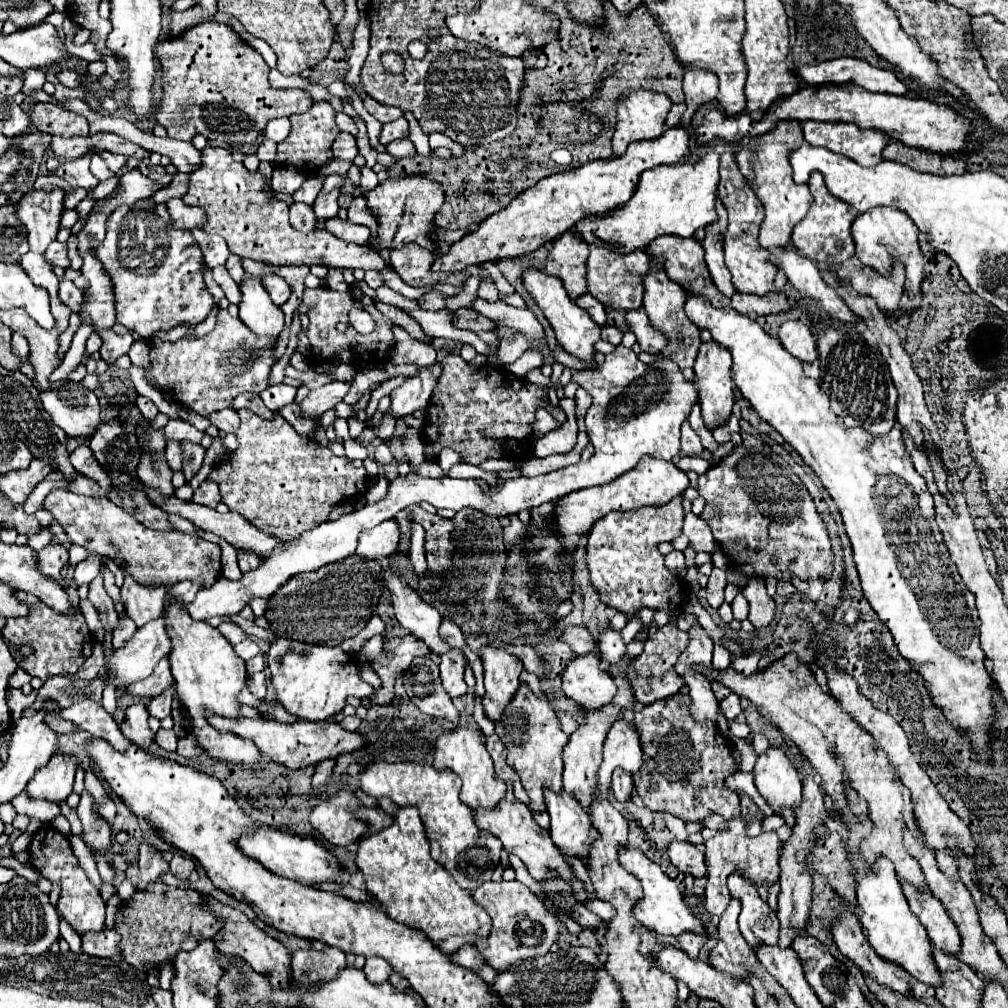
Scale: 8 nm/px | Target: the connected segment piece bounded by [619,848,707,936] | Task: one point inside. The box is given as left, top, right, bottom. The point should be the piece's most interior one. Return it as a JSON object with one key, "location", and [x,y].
{"location":[662,909]}

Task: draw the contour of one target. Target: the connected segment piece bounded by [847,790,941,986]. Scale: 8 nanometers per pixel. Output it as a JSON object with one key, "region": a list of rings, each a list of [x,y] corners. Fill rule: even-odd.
{"region":[[[847,790],[847,792],[849,792],[849,806],[851,806],[853,814],[859,818],[859,822],[849,828],[849,850],[851,850],[851,864],[857,870],[857,900],[859,900],[859,908],[863,910],[861,924],[867,930],[867,940],[883,960],[903,966],[903,970],[907,970],[919,982],[937,986],[937,982],[941,982],[941,976],[937,974],[937,968],[933,966],[931,942],[929,942],[927,932],[921,926],[921,922],[909,910],[909,904],[903,896],[903,890],[901,890],[901,884],[899,884],[893,864],[887,858],[879,858],[877,860],[879,870],[871,872],[867,868],[867,864],[861,862],[861,858],[857,854],[857,844],[869,834],[869,830],[873,826],[869,822],[861,822],[863,818],[867,818],[865,800],[861,800],[857,794],[853,794],[853,790]]]}

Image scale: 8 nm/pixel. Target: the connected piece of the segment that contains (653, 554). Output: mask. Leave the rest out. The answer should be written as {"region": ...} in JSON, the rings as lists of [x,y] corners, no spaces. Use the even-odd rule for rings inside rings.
{"region":[[[681,496],[673,498],[665,506],[655,506],[655,508],[639,508],[633,512],[609,512],[605,518],[597,520],[589,532],[587,538],[587,560],[589,560],[589,574],[591,574],[591,584],[597,590],[601,602],[625,612],[625,614],[635,614],[641,608],[653,608],[653,610],[663,610],[667,614],[675,612],[677,608],[683,606],[687,592],[679,590],[675,592],[675,582],[683,582],[681,578],[675,578],[663,564],[663,554],[657,550],[661,542],[671,542],[682,534],[683,528],[683,508],[681,508]]]}

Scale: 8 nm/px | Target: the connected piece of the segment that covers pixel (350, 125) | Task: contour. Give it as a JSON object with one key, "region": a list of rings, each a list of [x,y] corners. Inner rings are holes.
{"region":[[[339,112],[337,114],[337,126],[341,128],[341,130],[345,130],[345,132],[349,132],[349,134],[353,134],[353,136],[357,136],[357,126],[355,126],[355,122],[347,116],[347,114],[343,114],[343,112]]]}

